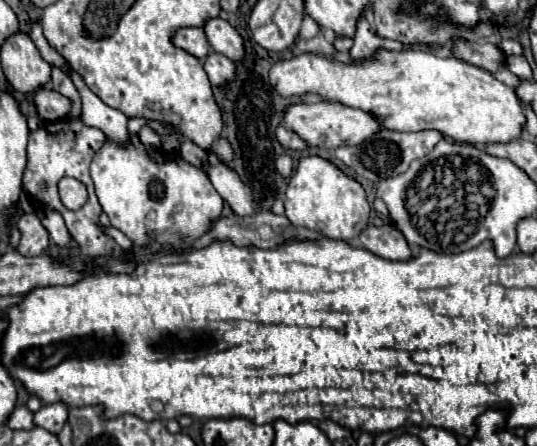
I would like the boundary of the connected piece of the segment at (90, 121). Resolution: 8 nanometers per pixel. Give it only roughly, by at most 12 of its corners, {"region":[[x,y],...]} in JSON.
{"region":[[70,66],[60,70],[82,98],[84,124],[102,130],[110,142],[128,146],[128,118],[108,108]]}

